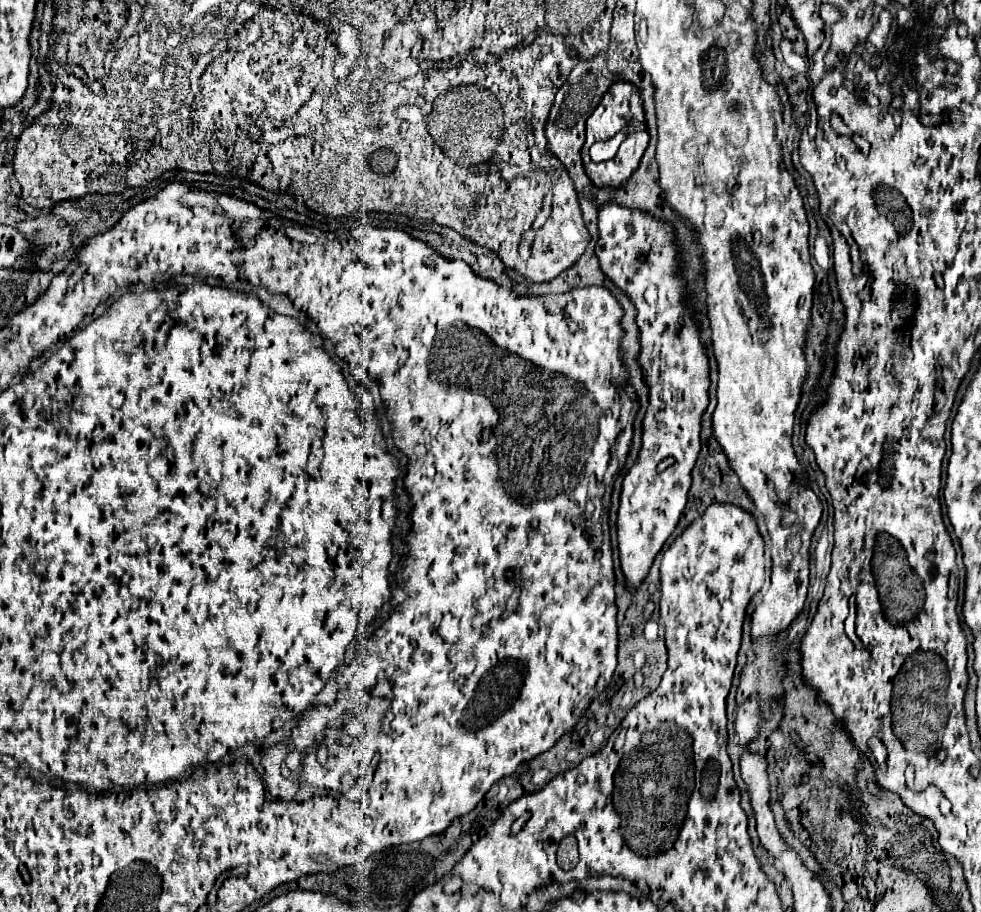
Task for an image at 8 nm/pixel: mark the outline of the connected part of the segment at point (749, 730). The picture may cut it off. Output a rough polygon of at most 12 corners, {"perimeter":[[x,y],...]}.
{"perimeter":[[758,697],[738,707],[736,731],[746,747],[758,737],[762,715]]}

